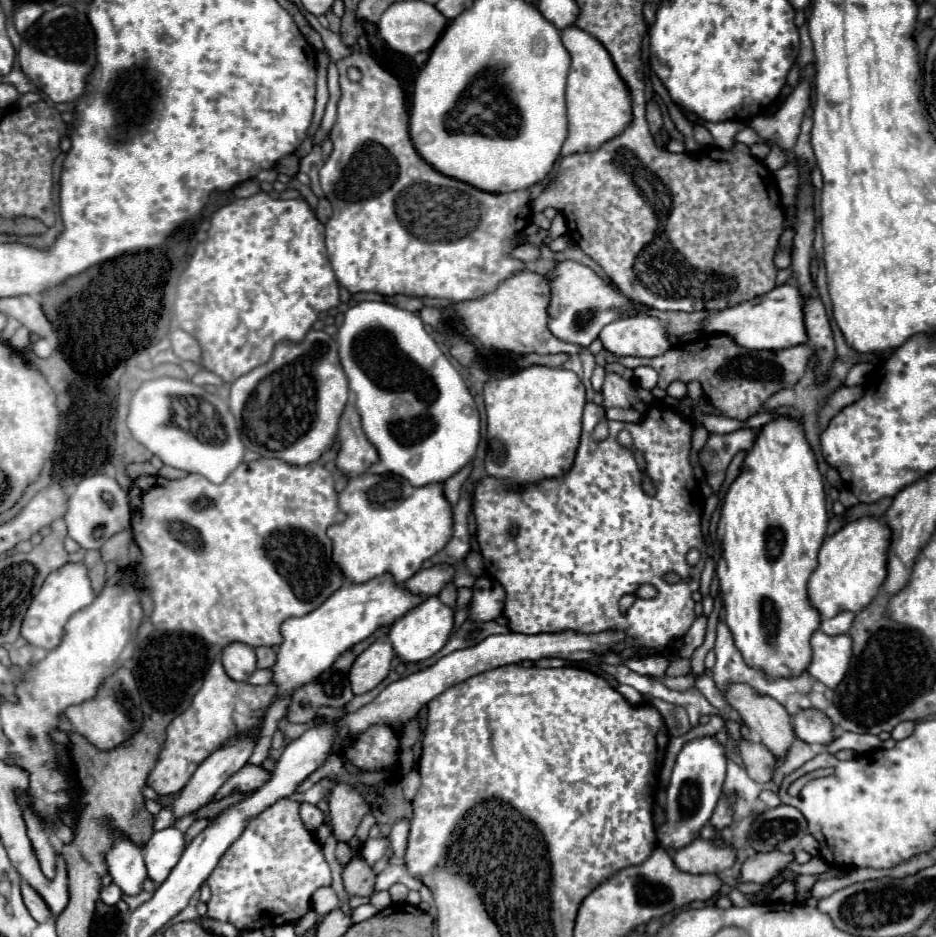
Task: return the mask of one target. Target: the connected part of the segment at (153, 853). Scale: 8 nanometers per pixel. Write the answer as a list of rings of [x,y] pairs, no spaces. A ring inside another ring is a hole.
[[[175,826],[155,832],[143,848],[143,858],[149,878],[157,884],[165,882],[169,872],[179,862],[183,850],[185,850],[185,840]]]

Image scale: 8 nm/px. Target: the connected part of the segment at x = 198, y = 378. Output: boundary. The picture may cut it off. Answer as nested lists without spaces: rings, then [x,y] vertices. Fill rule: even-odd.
[[[199,370],[199,372],[191,378],[191,382],[193,382],[193,384],[197,384],[197,386],[205,386],[205,384],[221,386],[221,384],[223,384],[223,380],[221,380],[217,374],[209,372],[209,370]]]

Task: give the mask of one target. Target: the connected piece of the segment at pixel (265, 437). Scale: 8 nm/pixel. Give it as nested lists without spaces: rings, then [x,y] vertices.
[[[309,330],[301,342],[279,342],[267,364],[261,364],[249,374],[237,378],[231,384],[229,406],[237,418],[241,440],[249,450],[261,454],[263,458],[281,458],[289,464],[303,466],[319,460],[321,454],[335,444],[339,416],[347,404],[347,398],[349,386],[337,356],[337,340],[323,330]]]

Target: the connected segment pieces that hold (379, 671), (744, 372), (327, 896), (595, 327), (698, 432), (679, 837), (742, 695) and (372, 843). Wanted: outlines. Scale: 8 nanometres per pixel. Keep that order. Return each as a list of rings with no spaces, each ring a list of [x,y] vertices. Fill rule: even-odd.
[[[385,634],[379,636],[367,650],[363,650],[355,658],[349,670],[349,684],[353,694],[365,694],[373,690],[383,678],[387,678],[393,658],[395,654],[389,646],[389,638]]]
[[[725,334],[705,336],[705,340],[689,342],[685,346],[677,346],[667,350],[661,356],[653,358],[635,358],[627,356],[619,362],[627,368],[639,368],[639,366],[651,366],[659,374],[659,388],[667,390],[667,386],[675,380],[691,382],[697,380],[703,386],[703,392],[707,400],[723,412],[723,416],[747,420],[749,416],[755,416],[763,402],[773,396],[775,392],[783,388],[795,386],[801,376],[805,374],[809,358],[815,354],[813,346],[799,344],[785,350],[747,350],[739,344],[735,344],[733,338]]]
[[[319,888],[313,896],[313,910],[317,912],[317,916],[327,916],[331,910],[335,910],[339,906],[337,894],[333,892],[333,888]]]
[[[559,262],[553,274],[547,278],[551,282],[553,294],[549,304],[549,328],[559,340],[571,344],[589,346],[599,336],[603,326],[619,320],[627,306],[637,306],[615,286],[603,282],[603,278],[599,278],[591,268],[579,262]]]
[[[695,427],[692,436],[692,449],[698,453],[706,444],[710,433],[703,427]]]
[[[701,738],[701,740],[693,740],[687,742],[683,746],[683,750],[677,756],[673,774],[671,774],[671,782],[667,788],[667,806],[665,806],[665,822],[657,828],[657,840],[663,848],[673,848],[675,852],[689,846],[701,832],[703,826],[709,824],[709,818],[717,806],[717,800],[721,798],[723,792],[723,782],[725,782],[725,766],[727,766],[727,756],[723,746],[715,740],[715,738]]]
[[[733,686],[727,694],[727,702],[739,712],[745,726],[759,734],[775,758],[783,760],[787,756],[795,736],[791,736],[791,716],[779,702],[753,694],[749,686]]]
[[[367,838],[361,846],[361,856],[369,866],[373,866],[385,854],[385,850],[387,850],[387,840],[385,838],[377,838],[377,840]]]

